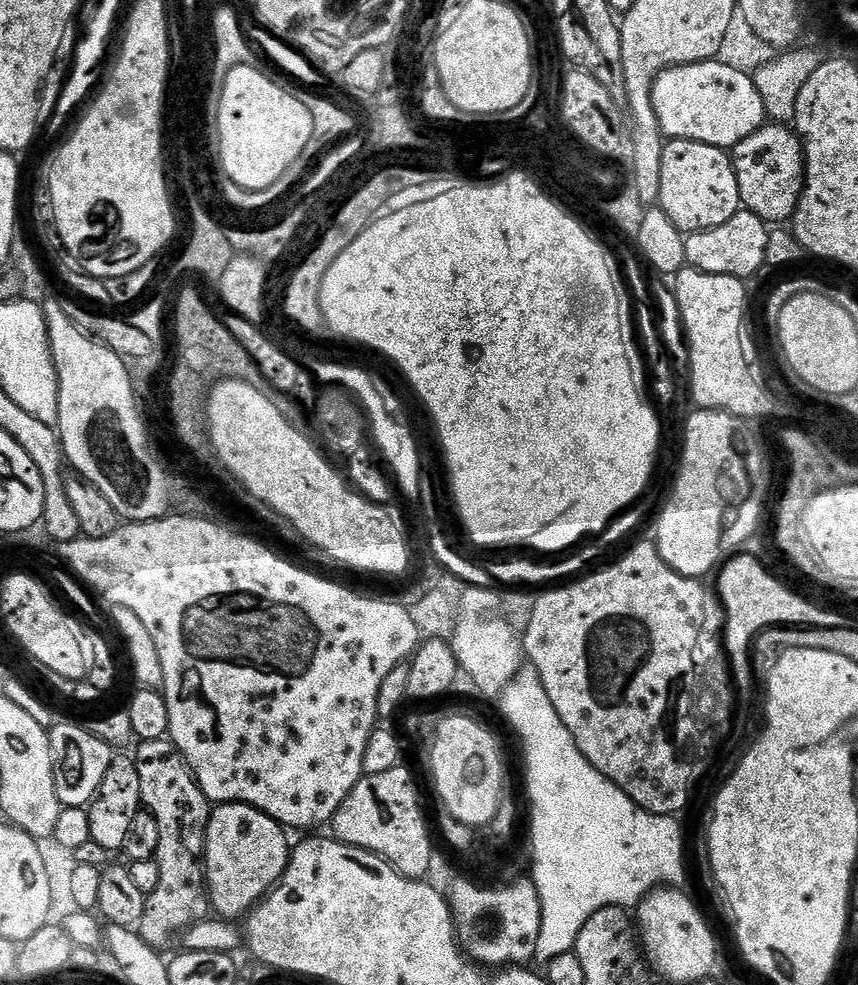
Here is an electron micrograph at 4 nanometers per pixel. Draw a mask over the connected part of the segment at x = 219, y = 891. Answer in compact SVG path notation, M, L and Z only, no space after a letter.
M222 804L213 807L212 817L210 818L210 826L206 830L206 846L204 847L204 868L208 871L208 899L211 907L216 908L221 917L224 918L236 918L234 916L243 917L245 914L252 911L277 884L280 883L280 879L284 877L284 872L288 868L288 862L290 859L290 843L286 837L285 829L276 820L271 818L264 812L260 812L257 808L251 808L249 804Z

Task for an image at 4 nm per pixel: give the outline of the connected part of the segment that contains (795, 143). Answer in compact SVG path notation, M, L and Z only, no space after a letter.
M765 123L764 127L754 134L750 134L736 143L736 147L731 149L730 155L734 174L738 178L741 205L772 226L780 226L791 221L796 214L796 207L804 189L804 145L801 144L795 131L787 123Z

